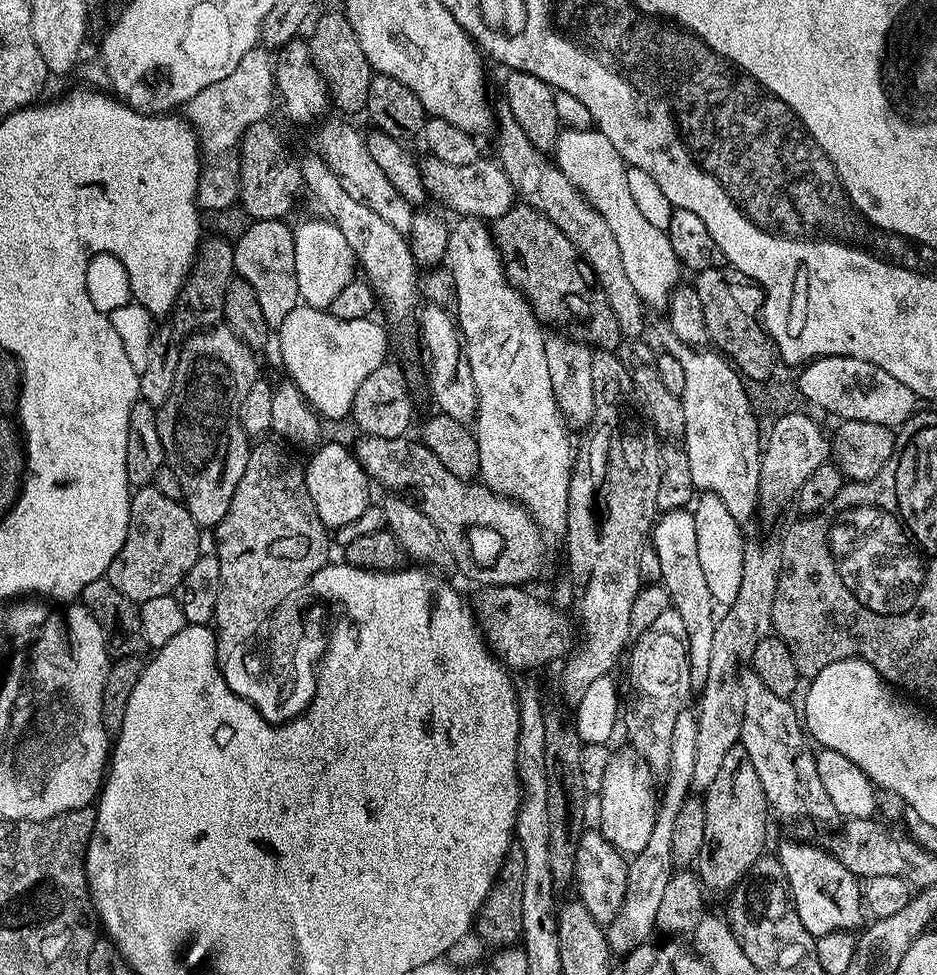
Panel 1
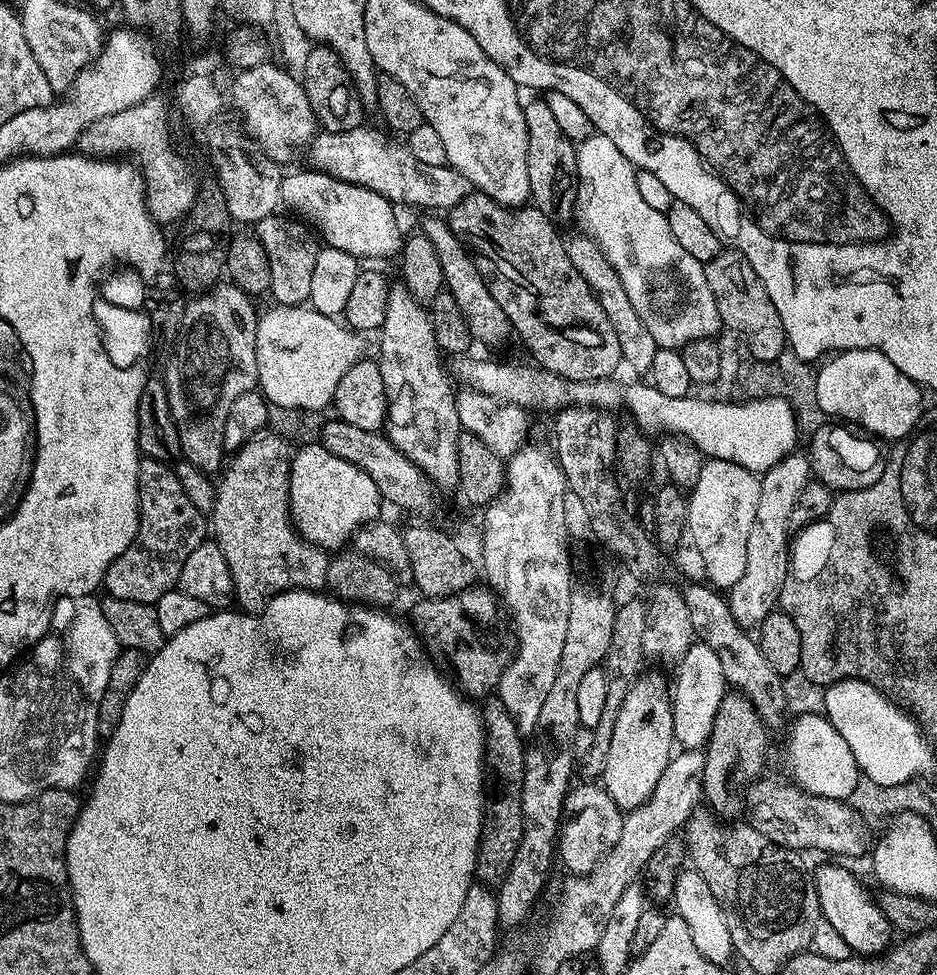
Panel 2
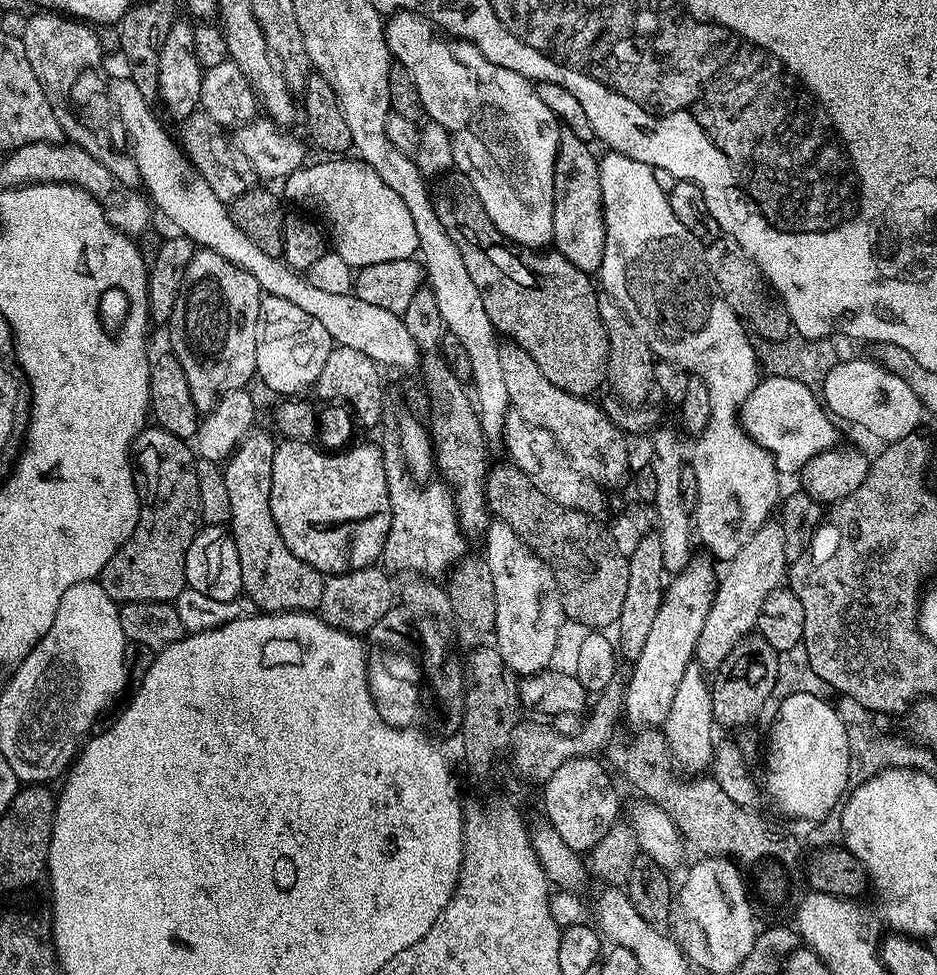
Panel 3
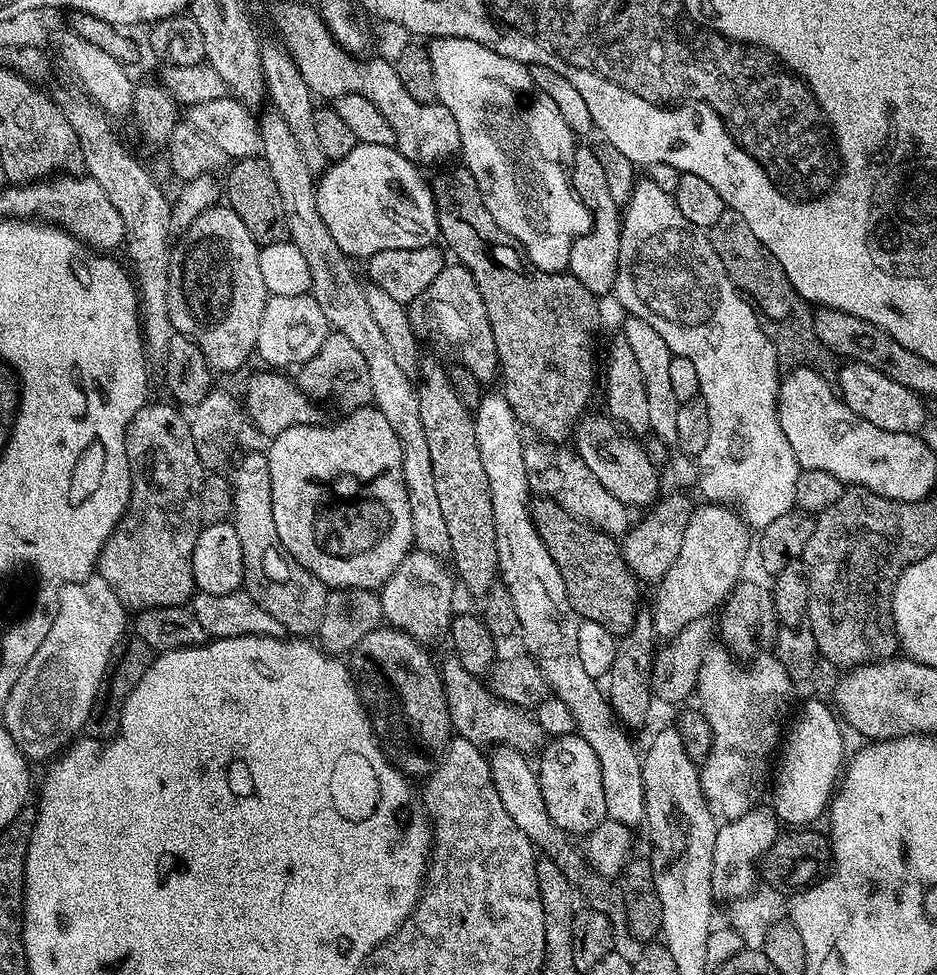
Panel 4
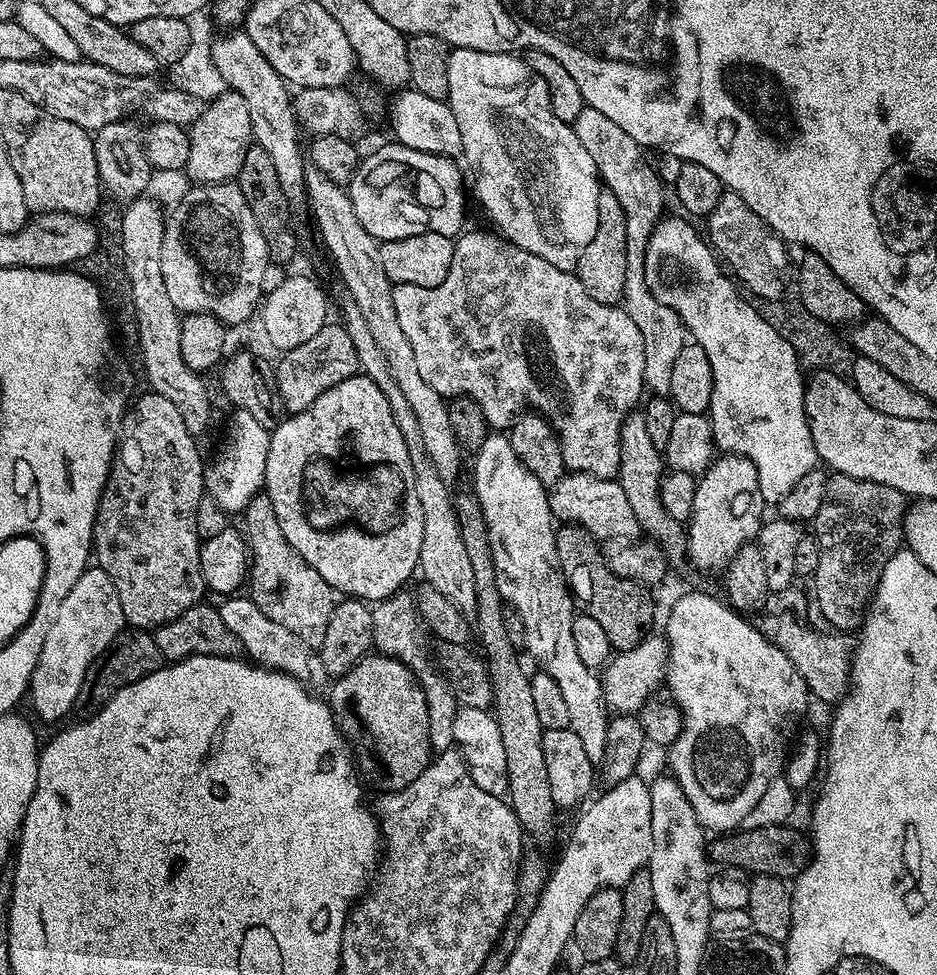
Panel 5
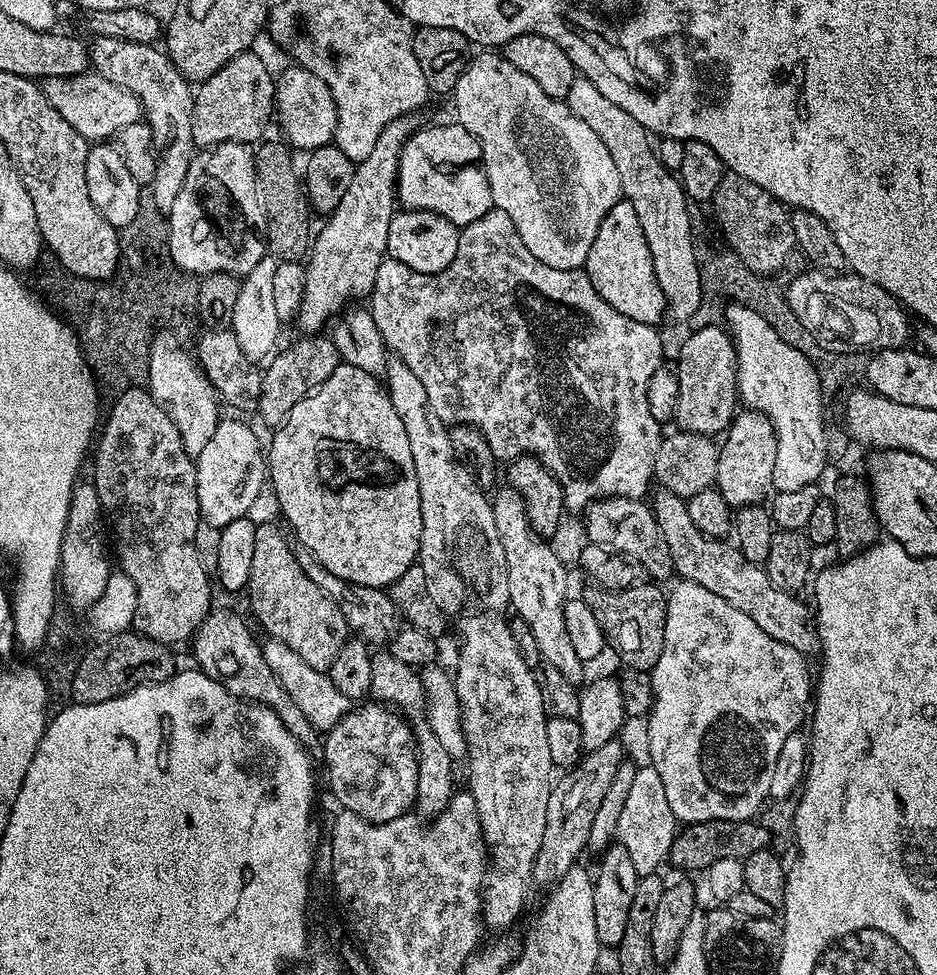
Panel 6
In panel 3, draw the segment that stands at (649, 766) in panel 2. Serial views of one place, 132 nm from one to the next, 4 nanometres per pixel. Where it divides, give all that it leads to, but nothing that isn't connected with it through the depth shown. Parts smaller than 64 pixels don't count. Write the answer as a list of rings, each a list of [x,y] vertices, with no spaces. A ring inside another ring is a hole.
[[[693,555],[691,562],[671,577],[664,589],[662,606],[658,606],[658,615],[642,645],[642,654],[638,654],[631,665],[632,673],[624,688],[623,715],[630,723],[637,724],[637,729],[656,730],[663,725],[666,714],[670,714],[678,682],[682,682],[682,674],[686,674],[688,665],[693,663],[696,643],[702,634],[702,626],[706,626],[718,583],[717,565],[707,555],[704,556]]]

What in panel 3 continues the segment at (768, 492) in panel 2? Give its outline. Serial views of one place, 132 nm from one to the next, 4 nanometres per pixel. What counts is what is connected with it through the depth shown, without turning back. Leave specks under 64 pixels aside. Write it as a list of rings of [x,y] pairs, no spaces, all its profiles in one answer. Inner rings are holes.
[[[780,523],[763,524],[754,534],[754,538],[750,538],[750,542],[746,542],[746,546],[742,546],[742,550],[738,550],[738,554],[734,554],[734,558],[727,561],[725,568],[728,569],[725,572],[723,569],[722,575],[719,577],[716,597],[712,603],[710,614],[706,618],[706,626],[702,626],[702,634],[696,643],[695,663],[699,664],[708,674],[715,673],[720,663],[726,658],[726,654],[730,654],[730,650],[734,650],[734,646],[738,646],[738,642],[755,629],[758,618],[762,614],[762,604],[766,602],[766,598],[770,598],[770,594],[775,588],[781,587],[785,583],[784,571],[790,568],[790,562],[786,558]]]

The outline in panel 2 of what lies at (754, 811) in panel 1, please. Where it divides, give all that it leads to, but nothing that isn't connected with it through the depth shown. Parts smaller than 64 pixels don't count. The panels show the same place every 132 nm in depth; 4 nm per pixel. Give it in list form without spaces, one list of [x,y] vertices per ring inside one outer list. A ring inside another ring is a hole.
[[[729,690],[725,692],[722,702],[718,706],[718,714],[714,714],[714,730],[710,734],[706,747],[703,749],[704,754],[704,791],[703,797],[713,804],[721,817],[736,816],[745,811],[746,804],[736,791],[747,789],[748,785],[761,779],[764,772],[764,755],[768,752],[768,735],[769,729],[760,720],[760,715],[754,710],[754,706],[743,696],[742,693]]]

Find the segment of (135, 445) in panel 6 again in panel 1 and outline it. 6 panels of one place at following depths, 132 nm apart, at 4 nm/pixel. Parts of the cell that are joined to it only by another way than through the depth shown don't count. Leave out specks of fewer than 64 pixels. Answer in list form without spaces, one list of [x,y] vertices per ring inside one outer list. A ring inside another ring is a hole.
[[[153,486],[135,489],[126,542],[122,542],[122,550],[118,550],[114,562],[110,562],[106,578],[118,594],[135,600],[137,605],[145,604],[150,598],[173,595],[182,578],[186,578],[186,570],[202,554],[200,535],[200,525],[190,518],[181,501],[168,498]]]

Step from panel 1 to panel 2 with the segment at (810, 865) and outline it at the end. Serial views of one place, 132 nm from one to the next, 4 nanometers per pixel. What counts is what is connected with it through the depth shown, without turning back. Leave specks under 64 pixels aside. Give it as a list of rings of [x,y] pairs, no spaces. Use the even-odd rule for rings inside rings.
[[[840,862],[832,863],[834,864],[824,864],[814,872],[823,921],[834,926],[834,930],[838,930],[842,938],[846,938],[846,946],[850,946],[853,953],[864,958],[872,958],[883,953],[889,947],[890,925],[882,914],[879,903],[873,897],[872,900],[868,897],[868,892],[864,889],[865,881],[861,877],[851,873]]]

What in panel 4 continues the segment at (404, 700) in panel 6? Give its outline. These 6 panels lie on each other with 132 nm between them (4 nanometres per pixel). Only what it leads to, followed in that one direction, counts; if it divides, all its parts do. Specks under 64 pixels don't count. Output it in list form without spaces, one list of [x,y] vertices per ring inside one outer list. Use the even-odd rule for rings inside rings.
[[[413,550],[402,562],[402,566],[390,574],[384,587],[379,589],[384,620],[391,627],[413,636],[420,644],[433,646],[443,636],[445,639],[449,635],[450,621],[454,615],[452,599],[456,596],[456,588],[458,589],[457,581],[441,557]]]

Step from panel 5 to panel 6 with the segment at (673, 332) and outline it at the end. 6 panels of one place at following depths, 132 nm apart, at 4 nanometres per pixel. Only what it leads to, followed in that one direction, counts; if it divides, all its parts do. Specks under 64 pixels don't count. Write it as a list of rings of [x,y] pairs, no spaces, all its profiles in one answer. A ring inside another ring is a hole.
[[[577,75],[576,81],[570,86],[570,94],[566,98],[566,103],[568,109],[574,114],[578,114],[578,118],[582,118],[582,122],[586,122],[586,126],[590,126],[590,130],[594,130],[594,134],[598,134],[598,138],[602,138],[606,150],[610,150],[610,158],[614,158],[614,167],[618,170],[623,199],[628,200],[630,206],[634,206],[634,214],[638,214],[638,223],[642,225],[642,234],[646,234],[646,246],[650,246],[650,258],[654,262],[654,274],[658,278],[658,286],[666,301],[667,315],[673,316],[680,322],[687,322],[690,316],[698,310],[702,295],[700,265],[696,263],[696,244],[694,239],[692,240],[692,235],[694,235],[694,229],[691,226],[693,213],[690,209],[688,210],[690,201],[684,195],[684,187],[680,184],[679,179],[659,161],[657,153],[654,151],[653,141],[648,141],[650,139],[648,129],[643,128],[631,114],[626,114],[626,110],[622,110],[622,106],[610,102],[610,98],[606,98],[598,90],[598,86],[594,86],[594,82]]]

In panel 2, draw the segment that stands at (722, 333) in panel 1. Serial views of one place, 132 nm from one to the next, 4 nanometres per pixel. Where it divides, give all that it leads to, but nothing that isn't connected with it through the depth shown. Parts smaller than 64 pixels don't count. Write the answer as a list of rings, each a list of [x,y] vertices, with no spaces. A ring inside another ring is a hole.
[[[722,250],[704,265],[706,282],[710,282],[710,290],[714,294],[714,302],[718,302],[720,323],[729,333],[744,332],[752,344],[753,352],[761,357],[776,356],[781,346],[781,325],[777,319],[779,312],[773,312],[768,305],[768,297],[762,288],[753,285],[754,266],[741,252]]]

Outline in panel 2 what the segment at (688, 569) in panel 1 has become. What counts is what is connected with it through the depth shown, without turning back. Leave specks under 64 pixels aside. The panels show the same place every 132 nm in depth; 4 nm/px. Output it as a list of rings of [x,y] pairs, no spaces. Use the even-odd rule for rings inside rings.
[[[693,642],[675,665],[674,672],[677,672],[676,685],[673,683],[670,688],[673,741],[684,750],[703,749],[714,730],[714,714],[718,714],[718,706],[730,688],[722,674],[722,662],[710,646]]]

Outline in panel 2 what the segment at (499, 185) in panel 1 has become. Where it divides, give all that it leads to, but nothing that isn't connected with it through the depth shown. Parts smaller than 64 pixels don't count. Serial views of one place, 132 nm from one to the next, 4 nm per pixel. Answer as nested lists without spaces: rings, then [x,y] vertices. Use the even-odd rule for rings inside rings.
[[[361,126],[345,132],[317,131],[311,145],[312,160],[317,169],[351,184],[360,184],[391,200],[393,205],[413,204],[422,210],[447,210],[458,206],[470,191],[468,180],[456,168],[422,166],[408,149],[407,143],[387,140],[376,128]]]

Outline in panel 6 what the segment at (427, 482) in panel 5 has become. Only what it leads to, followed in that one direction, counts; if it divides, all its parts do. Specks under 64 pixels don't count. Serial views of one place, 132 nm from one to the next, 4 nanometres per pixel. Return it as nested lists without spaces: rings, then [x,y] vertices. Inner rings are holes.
[[[479,611],[460,620],[460,661],[456,664],[456,672],[454,668],[454,679],[460,703],[460,721],[468,743],[466,788],[474,798],[484,843],[490,846],[482,889],[482,924],[485,929],[493,928],[496,934],[500,934],[503,928],[515,922],[523,910],[524,899],[532,884],[534,862],[542,846],[542,834],[546,834],[546,806],[554,765],[546,739],[549,715],[542,706],[536,672],[522,660],[508,629],[509,621],[500,617],[503,615]]]

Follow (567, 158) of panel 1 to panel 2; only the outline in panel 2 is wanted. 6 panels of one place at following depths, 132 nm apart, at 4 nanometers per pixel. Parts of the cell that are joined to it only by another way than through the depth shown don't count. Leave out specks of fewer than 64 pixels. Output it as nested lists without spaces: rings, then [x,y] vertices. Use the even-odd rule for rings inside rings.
[[[594,134],[590,138],[579,141],[576,149],[576,157],[578,158],[578,183],[576,186],[576,207],[574,209],[575,219],[584,223],[583,231],[591,236],[601,248],[603,254],[609,259],[614,266],[614,270],[618,272],[618,277],[622,280],[622,285],[626,288],[627,297],[630,298],[631,305],[637,310],[638,315],[646,324],[650,333],[654,336],[654,342],[662,348],[683,349],[684,345],[690,340],[706,340],[715,337],[716,331],[721,331],[720,315],[718,314],[718,302],[714,302],[714,294],[710,290],[710,282],[706,282],[706,270],[704,269],[705,261],[692,257],[682,245],[674,238],[674,233],[670,230],[670,222],[665,213],[654,210],[642,198],[641,191],[638,190],[638,178],[636,177],[637,169],[622,154],[622,150],[618,150],[618,146],[614,146],[614,142],[610,142],[610,138]]]

